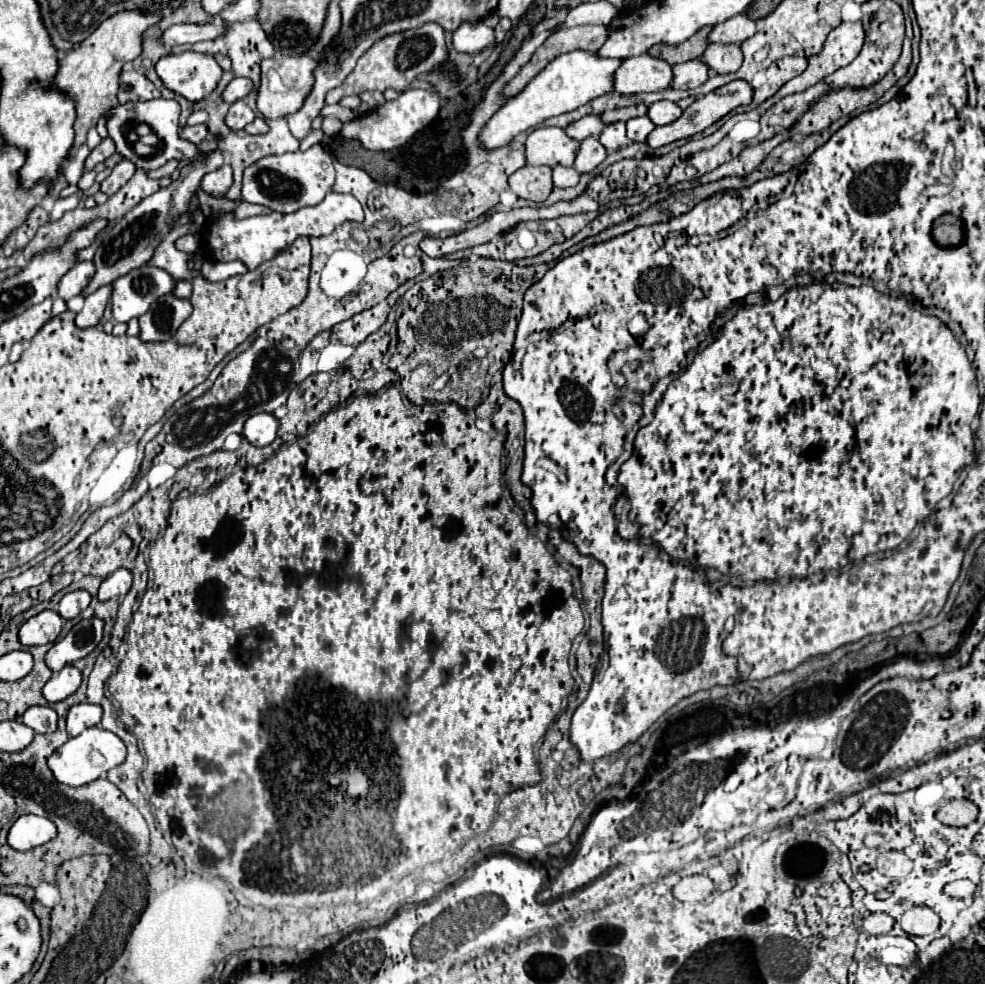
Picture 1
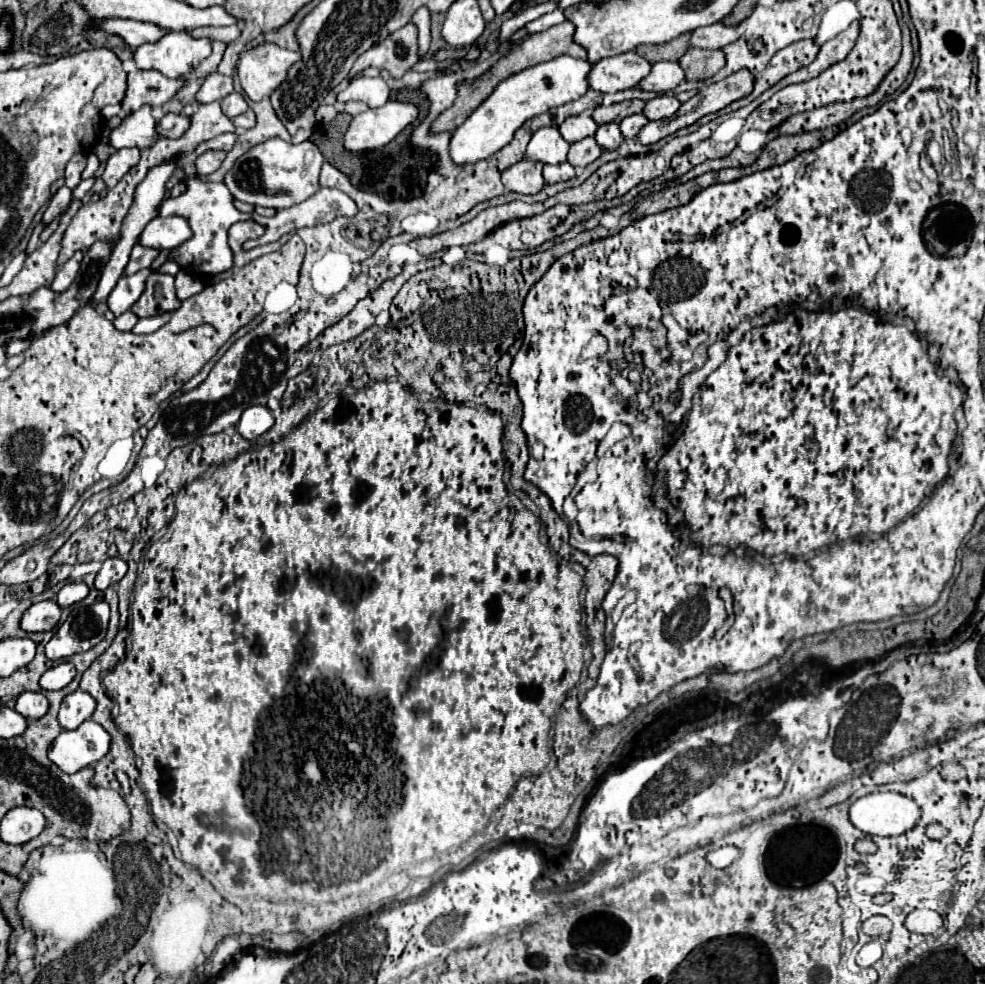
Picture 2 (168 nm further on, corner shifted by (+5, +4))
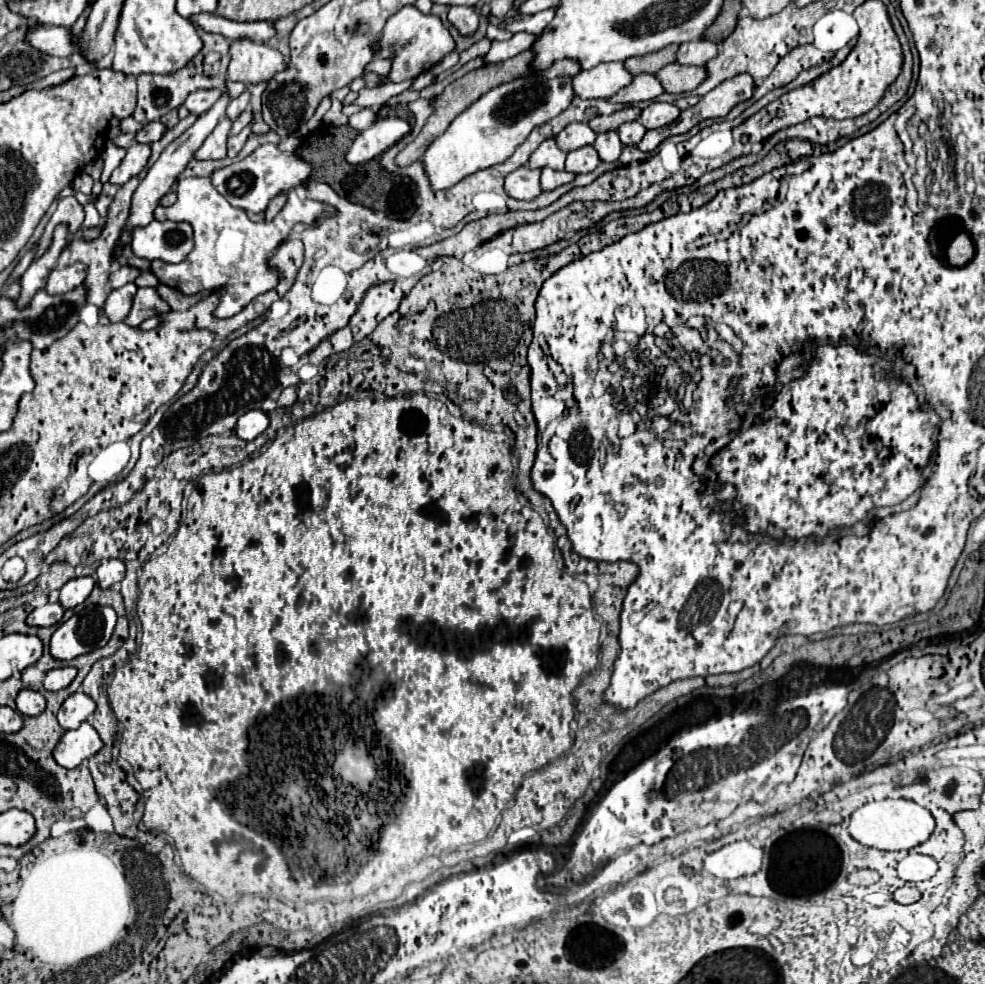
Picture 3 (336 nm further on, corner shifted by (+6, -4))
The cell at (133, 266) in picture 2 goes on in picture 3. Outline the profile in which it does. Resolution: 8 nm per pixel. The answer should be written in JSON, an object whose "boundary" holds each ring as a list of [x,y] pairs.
{"boundary":[[[118,267],[112,275],[110,275],[110,287],[112,289],[118,289],[118,287],[122,287],[122,285],[126,285],[126,283],[132,283],[136,277],[140,275],[140,271],[138,269],[134,269],[134,267]]]}

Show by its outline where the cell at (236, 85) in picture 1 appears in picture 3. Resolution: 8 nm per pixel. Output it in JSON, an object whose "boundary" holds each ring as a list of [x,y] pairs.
{"boundary":[[[200,89],[200,91],[194,91],[186,97],[184,107],[192,115],[202,115],[202,113],[206,113],[206,109],[210,109],[210,105],[214,105],[214,101],[218,97],[220,97],[218,89]]]}

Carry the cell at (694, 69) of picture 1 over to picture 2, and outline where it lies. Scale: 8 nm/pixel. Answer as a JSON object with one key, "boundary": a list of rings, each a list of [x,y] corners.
{"boundary":[[[659,61],[651,67],[651,73],[639,83],[639,89],[667,93],[685,81],[685,71],[677,61]]]}

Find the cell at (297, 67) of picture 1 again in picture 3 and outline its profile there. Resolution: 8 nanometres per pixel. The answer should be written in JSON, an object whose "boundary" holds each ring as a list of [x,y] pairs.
{"boundary":[[[236,39],[230,43],[228,79],[242,83],[270,81],[278,71],[286,69],[280,51],[250,39]]]}

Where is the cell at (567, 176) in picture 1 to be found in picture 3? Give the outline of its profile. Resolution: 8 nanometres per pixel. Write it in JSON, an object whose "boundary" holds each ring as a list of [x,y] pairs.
{"boundary":[[[544,167],[542,169],[542,189],[544,191],[552,191],[564,183],[570,183],[574,181],[574,173],[568,173],[568,171],[554,171],[550,167]]]}

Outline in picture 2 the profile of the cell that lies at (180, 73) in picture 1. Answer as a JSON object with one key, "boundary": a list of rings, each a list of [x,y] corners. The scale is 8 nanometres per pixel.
{"boundary":[[[169,31],[161,41],[137,47],[135,63],[139,69],[155,69],[165,77],[179,79],[211,55],[209,39],[193,39],[185,31]]]}

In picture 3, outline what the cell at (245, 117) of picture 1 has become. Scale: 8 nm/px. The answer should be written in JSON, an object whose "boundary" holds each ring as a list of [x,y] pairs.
{"boundary":[[[244,91],[240,97],[236,97],[236,99],[230,101],[230,105],[228,105],[228,109],[226,109],[226,115],[234,121],[242,111],[248,109],[248,105],[250,105],[250,93]]]}

